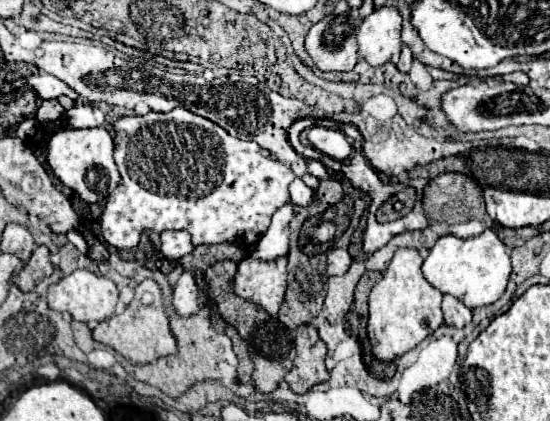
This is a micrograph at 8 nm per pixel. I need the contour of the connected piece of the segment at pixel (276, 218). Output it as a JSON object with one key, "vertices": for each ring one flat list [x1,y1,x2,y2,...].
{"vertices":[[286,202,282,208,278,208,272,216,272,224,266,230,266,234,258,240,258,246,254,252,250,252,254,258,260,260,274,260,282,254,288,254,288,224,294,218,292,202]]}

